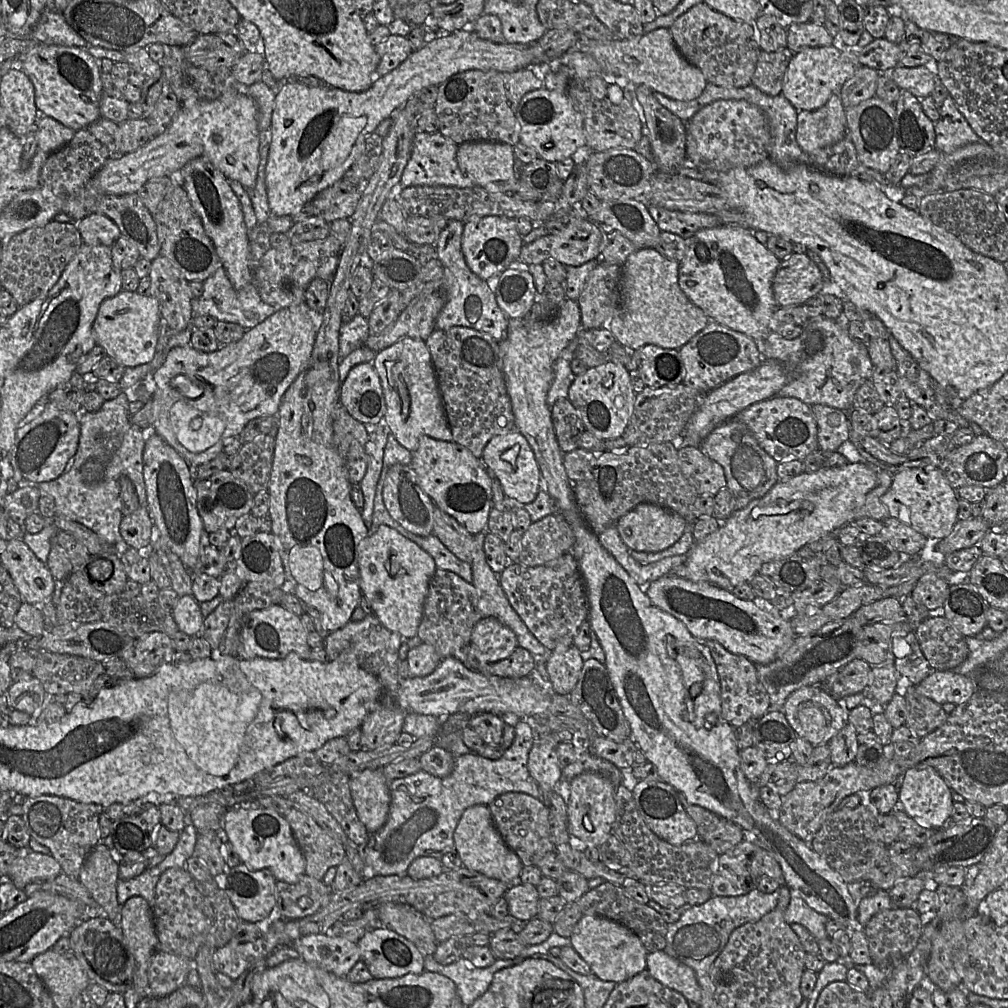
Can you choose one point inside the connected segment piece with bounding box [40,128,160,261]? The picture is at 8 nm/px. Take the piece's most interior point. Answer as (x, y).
(70, 171)

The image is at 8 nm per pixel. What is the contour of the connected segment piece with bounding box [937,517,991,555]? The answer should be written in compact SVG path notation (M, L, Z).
M982 517L957 521L950 534L937 544L937 551L947 555L978 545L988 531L991 531L991 527Z

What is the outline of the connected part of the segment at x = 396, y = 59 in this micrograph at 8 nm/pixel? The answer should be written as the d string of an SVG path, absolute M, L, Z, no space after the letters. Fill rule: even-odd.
M389 35L386 39L375 45L380 57L376 68L376 76L384 76L397 68L414 51L407 37Z

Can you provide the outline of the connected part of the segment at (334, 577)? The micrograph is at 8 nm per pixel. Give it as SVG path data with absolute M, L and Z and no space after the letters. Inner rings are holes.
M403 107L391 114L392 126L383 138L383 152L380 164L373 176L361 187L361 199L355 213L351 216L351 230L340 253L339 263L330 284L326 307L317 331L312 355L308 366L303 370L282 398L278 411L278 432L275 437L272 470L268 485L269 512L272 533L276 537L278 550L286 576L286 589L299 600L315 608L321 615L321 623L327 632L343 628L349 621L354 609L359 606L362 591L358 563L359 544L369 535L361 511L353 504L347 471L337 451L333 438L333 413L339 403L338 366L339 331L342 325L341 310L347 298L354 270L360 266L361 256L366 252L374 225L379 219L380 210L392 189L400 182L403 171L410 159L413 139L417 132L415 119Z

